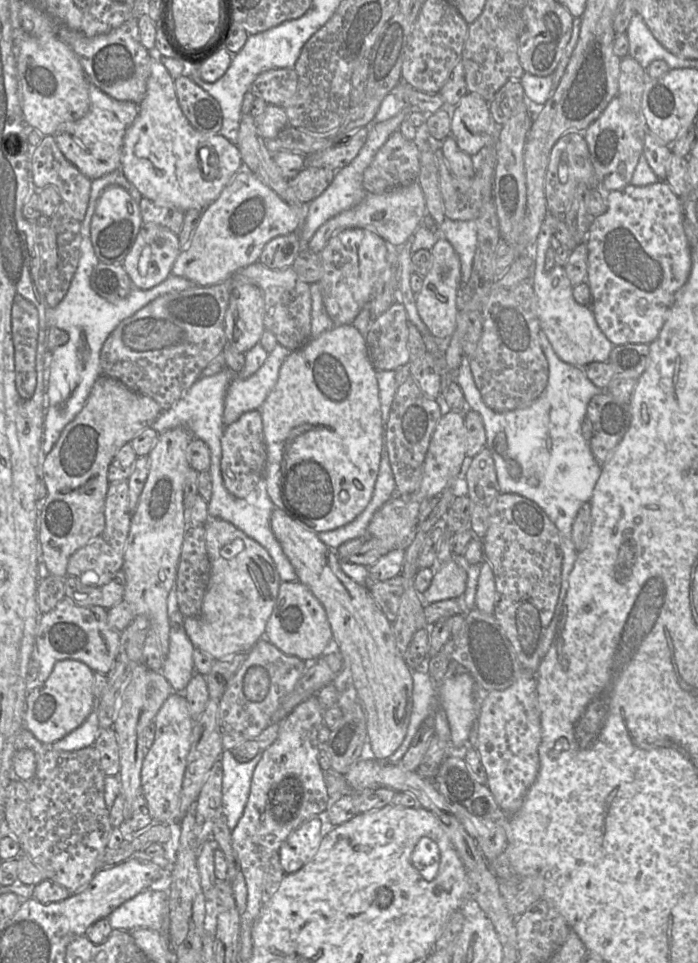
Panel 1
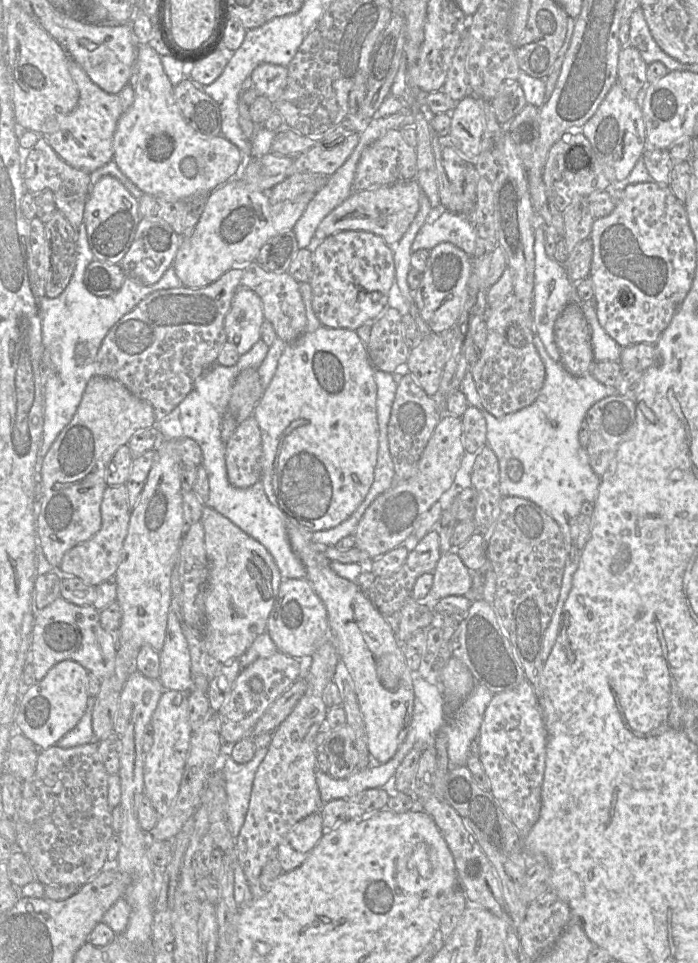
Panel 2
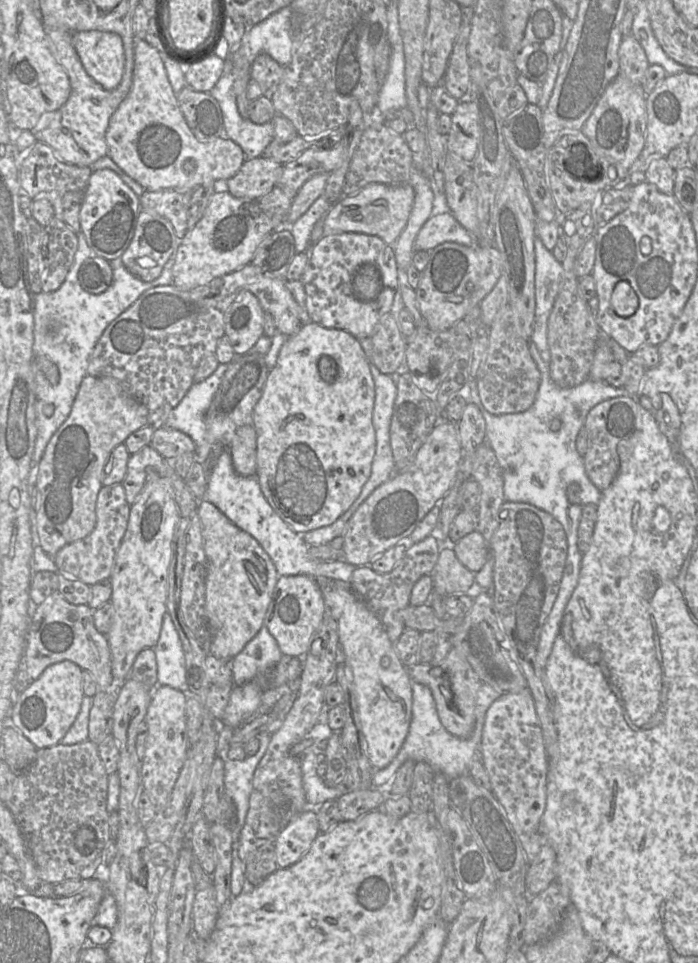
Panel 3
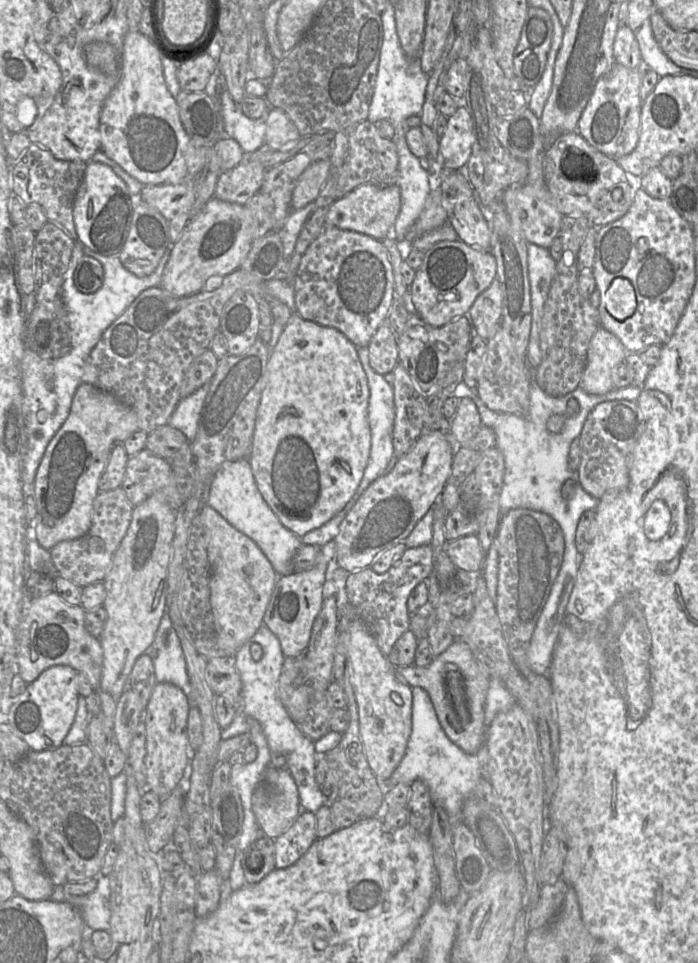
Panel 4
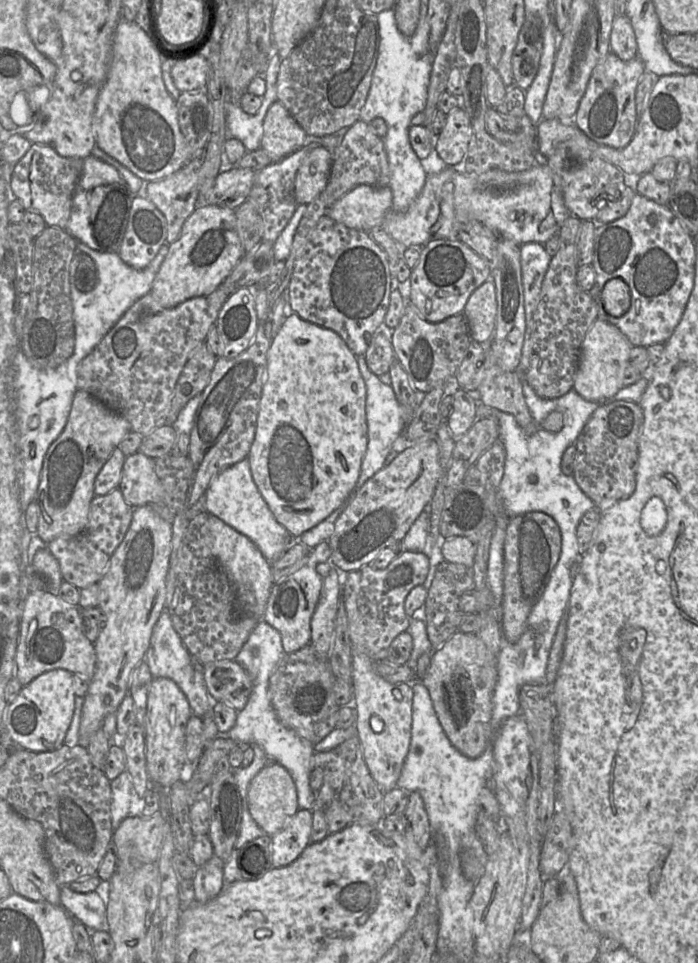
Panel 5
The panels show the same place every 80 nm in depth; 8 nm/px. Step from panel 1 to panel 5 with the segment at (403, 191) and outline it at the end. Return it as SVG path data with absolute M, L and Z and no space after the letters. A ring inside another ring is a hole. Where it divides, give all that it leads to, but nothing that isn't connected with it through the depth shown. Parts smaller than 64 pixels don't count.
M361 184L328 206L326 215L349 228L369 232L381 228L392 204L389 186Z

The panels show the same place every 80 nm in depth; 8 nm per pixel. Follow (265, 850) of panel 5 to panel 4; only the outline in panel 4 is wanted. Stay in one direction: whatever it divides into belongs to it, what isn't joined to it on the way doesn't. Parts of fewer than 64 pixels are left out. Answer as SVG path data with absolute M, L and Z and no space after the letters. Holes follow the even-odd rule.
M261 835L243 852L241 865L247 883L261 881L275 867L274 839Z

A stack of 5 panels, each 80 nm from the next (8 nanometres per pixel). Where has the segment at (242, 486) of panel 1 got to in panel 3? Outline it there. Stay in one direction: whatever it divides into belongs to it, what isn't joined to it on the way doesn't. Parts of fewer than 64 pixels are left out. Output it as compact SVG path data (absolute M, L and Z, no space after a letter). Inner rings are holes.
M252 424L239 428L229 446L235 472L243 477L256 476L257 435Z

